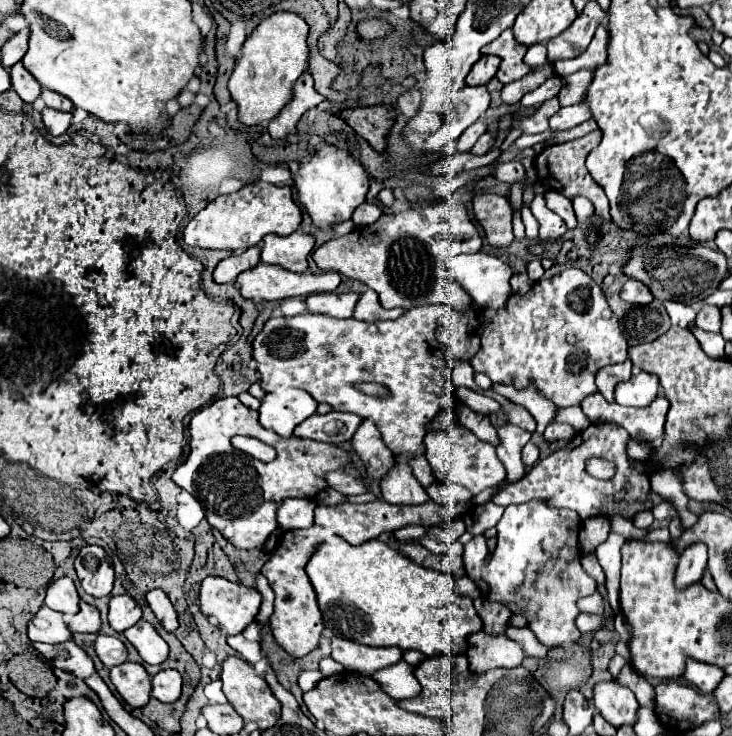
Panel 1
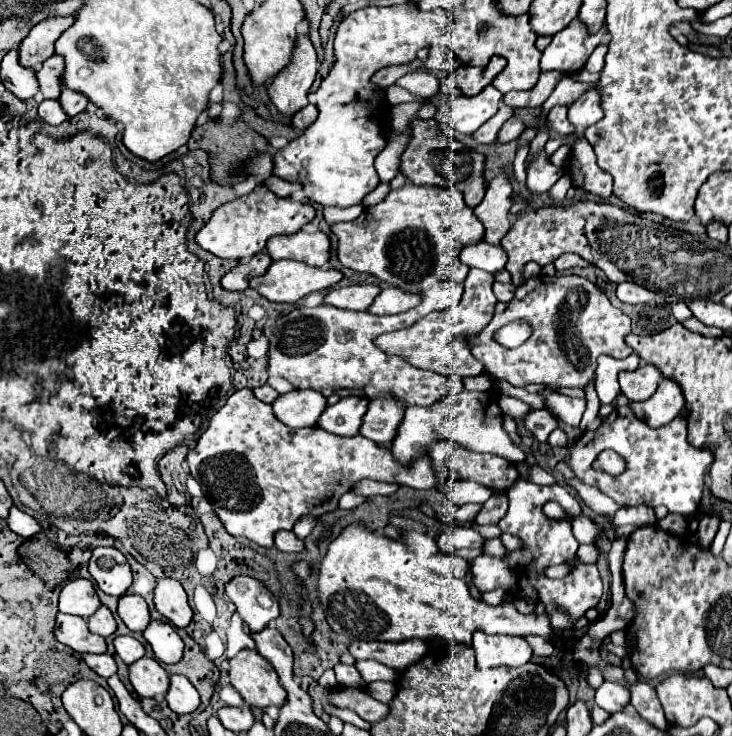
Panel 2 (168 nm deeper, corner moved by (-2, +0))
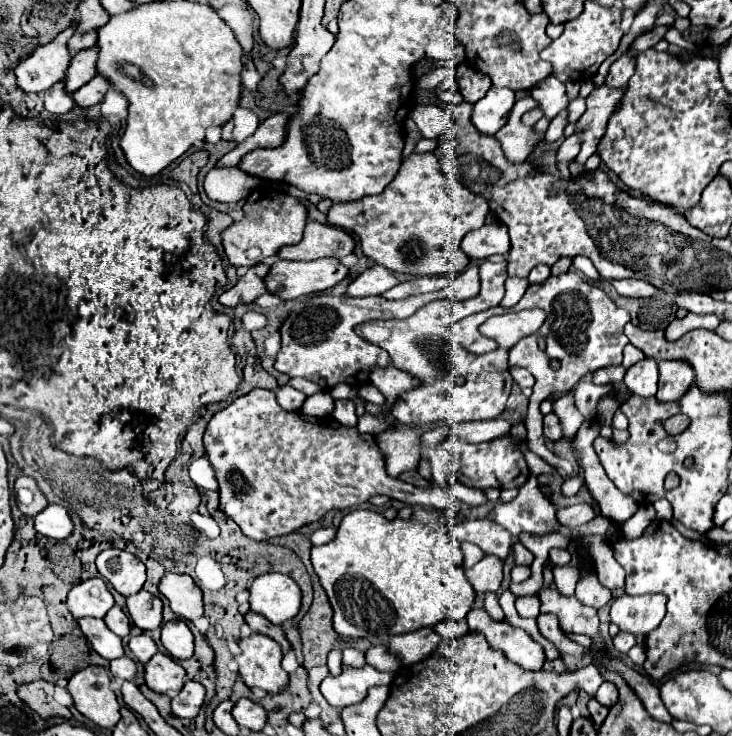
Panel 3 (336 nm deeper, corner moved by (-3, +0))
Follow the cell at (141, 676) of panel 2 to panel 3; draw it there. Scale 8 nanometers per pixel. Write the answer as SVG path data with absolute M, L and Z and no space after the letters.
M158 652L146 664L146 686L160 694L176 694L184 686L184 668L174 658Z

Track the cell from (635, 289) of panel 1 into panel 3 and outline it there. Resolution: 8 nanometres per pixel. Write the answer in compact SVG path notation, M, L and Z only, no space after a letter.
M612 280L614 288L618 290L620 296L630 296L630 298L648 298L656 294L656 286L644 282L644 280Z

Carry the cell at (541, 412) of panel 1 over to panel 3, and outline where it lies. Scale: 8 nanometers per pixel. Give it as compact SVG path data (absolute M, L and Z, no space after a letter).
M580 380L580 384L577 385L574 390L574 404L580 414L590 420L596 416L596 404L602 396L611 394L612 388L610 385L598 385L594 382L586 382L586 380Z

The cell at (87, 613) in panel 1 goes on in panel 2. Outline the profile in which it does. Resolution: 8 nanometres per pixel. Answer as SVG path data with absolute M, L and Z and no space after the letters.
M99 606L97 612L87 620L87 626L89 626L91 632L107 638L107 636L111 636L111 634L115 632L117 622L115 622L115 618L113 618L113 614L109 612L107 606Z

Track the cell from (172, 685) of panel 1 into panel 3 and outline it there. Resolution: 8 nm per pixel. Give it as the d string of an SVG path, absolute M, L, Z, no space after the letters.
M186 680L184 688L172 698L172 712L180 718L196 718L204 702L206 690L202 684Z

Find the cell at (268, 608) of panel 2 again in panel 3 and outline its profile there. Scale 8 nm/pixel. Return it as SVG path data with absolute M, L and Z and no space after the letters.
M264 574L254 580L250 586L250 608L266 616L272 624L282 624L288 618L294 618L302 606L302 590L300 586L286 574Z

